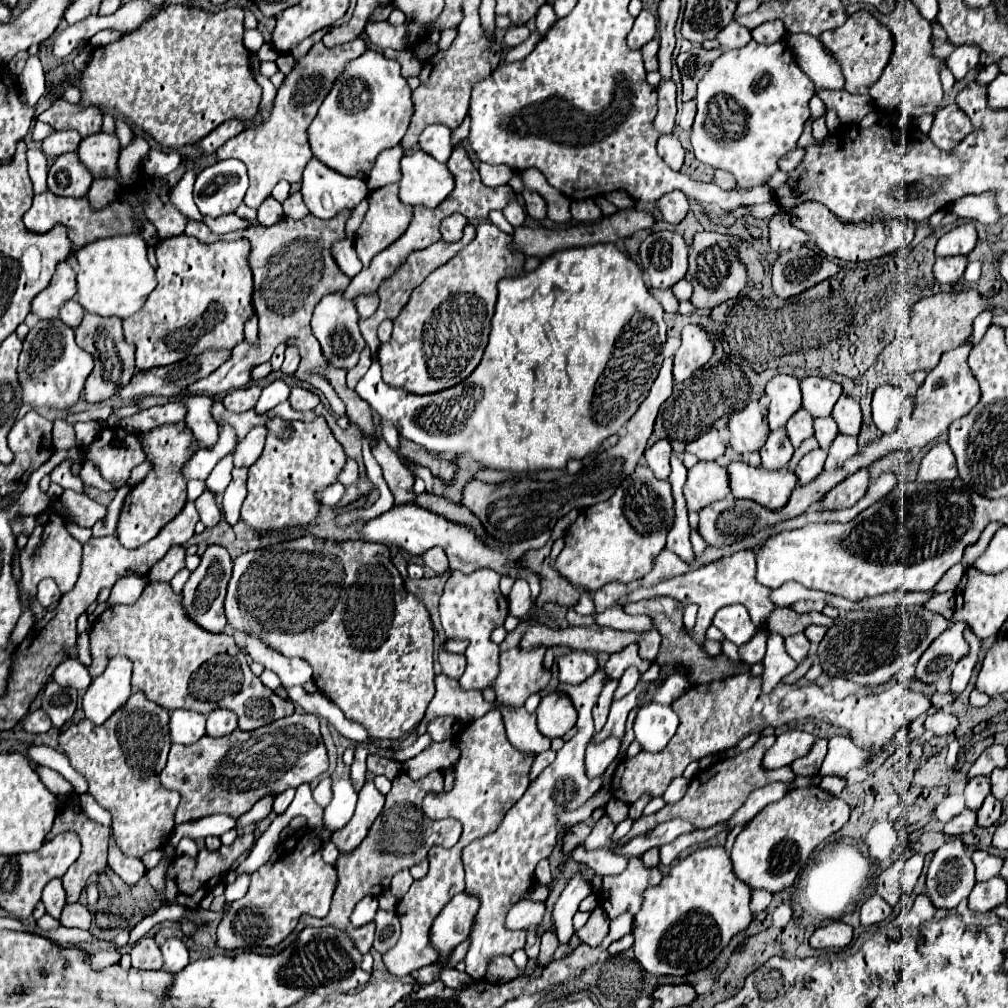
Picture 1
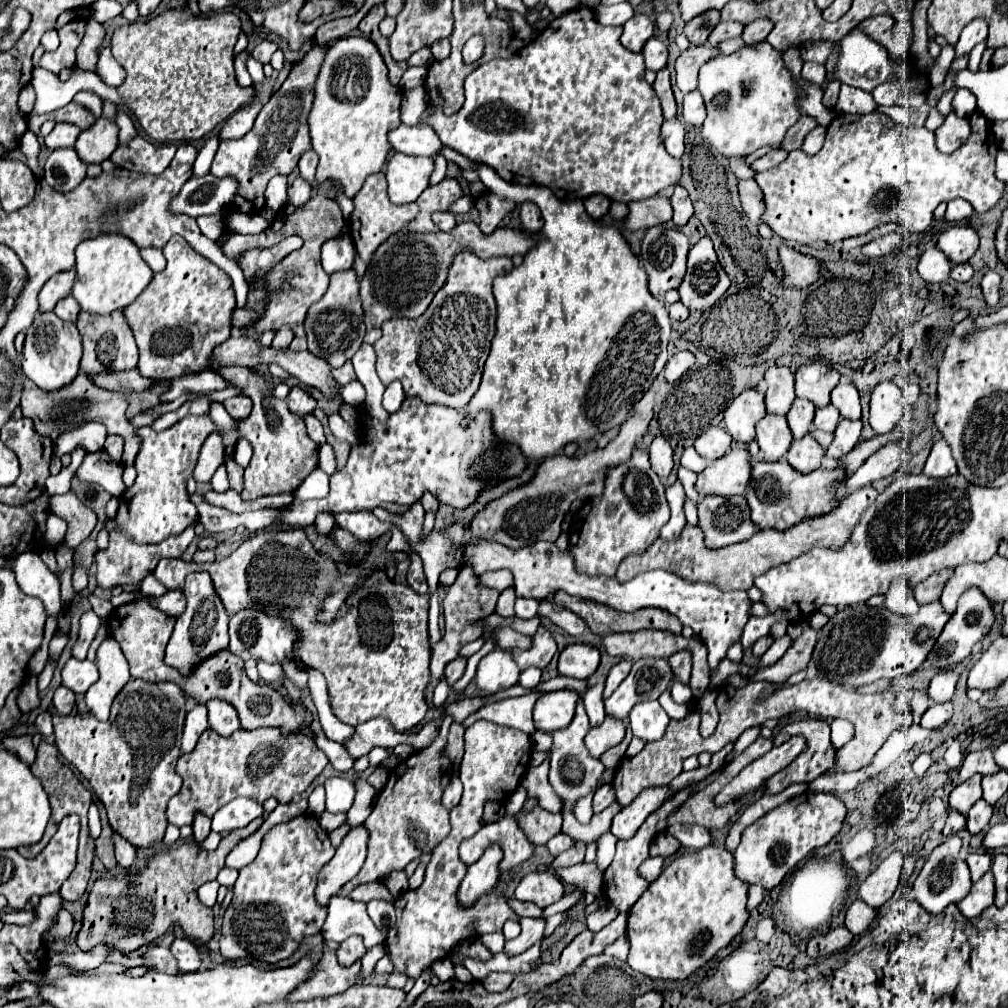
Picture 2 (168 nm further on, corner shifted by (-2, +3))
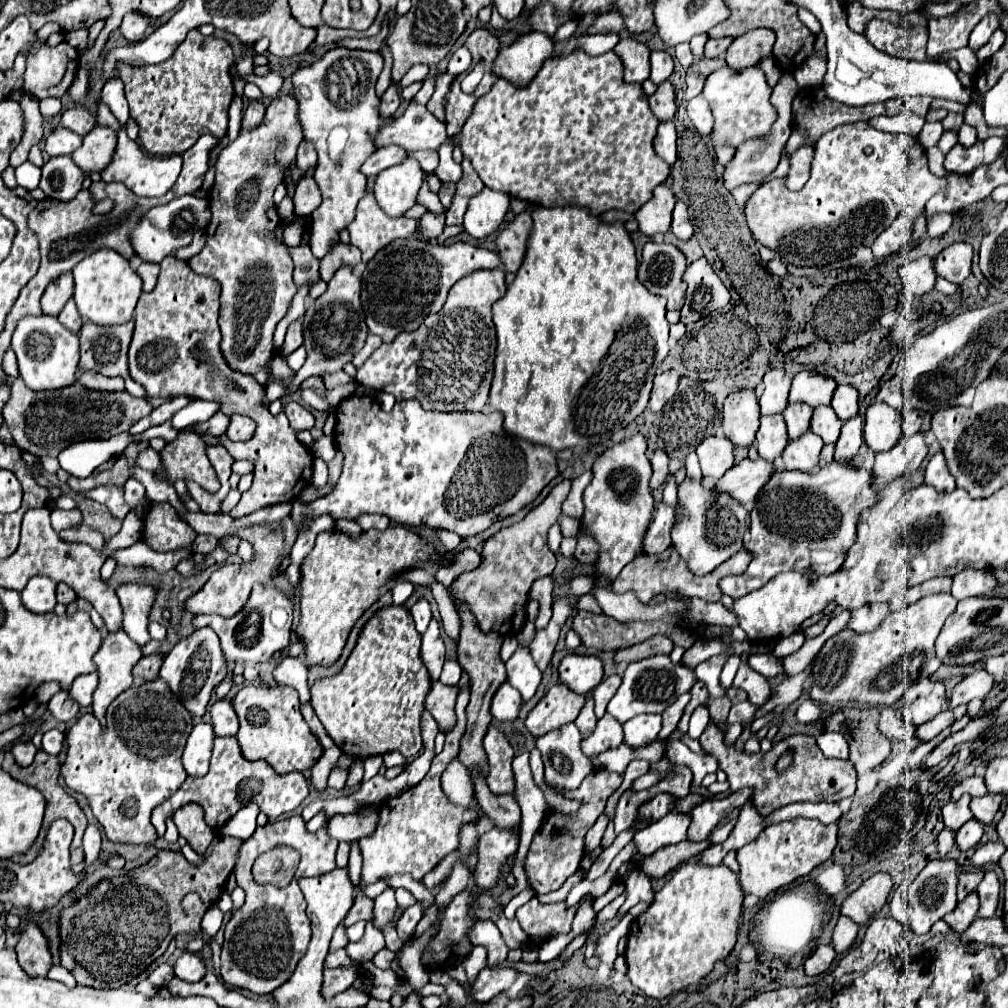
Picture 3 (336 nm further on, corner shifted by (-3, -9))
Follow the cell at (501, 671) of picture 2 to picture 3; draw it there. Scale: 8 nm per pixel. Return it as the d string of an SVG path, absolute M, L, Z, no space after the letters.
M503 683L497 689L497 695L493 697L491 715L497 721L515 721L519 717L521 703L523 703L521 695L517 695L517 691L513 691L513 687L509 687L509 683Z

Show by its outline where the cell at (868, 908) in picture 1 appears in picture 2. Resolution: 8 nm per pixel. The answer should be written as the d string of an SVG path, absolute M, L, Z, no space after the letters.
M854 901L854 903L850 903L850 907L846 911L846 927L854 935L862 935L864 931L868 931L868 927L872 925L872 921L876 917L878 917L878 913L874 907L870 907L868 903L862 903L862 901Z

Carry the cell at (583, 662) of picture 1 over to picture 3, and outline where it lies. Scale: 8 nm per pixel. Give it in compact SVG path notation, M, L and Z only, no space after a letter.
M567 655L559 665L559 679L569 689L587 695L603 679L603 663L593 655Z

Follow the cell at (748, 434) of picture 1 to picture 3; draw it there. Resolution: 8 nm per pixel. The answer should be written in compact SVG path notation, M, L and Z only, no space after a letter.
M753 391L731 393L723 401L723 431L735 447L749 447L759 429L759 407Z

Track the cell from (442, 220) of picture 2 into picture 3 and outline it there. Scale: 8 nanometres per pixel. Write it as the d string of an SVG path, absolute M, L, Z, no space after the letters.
M425 213L421 217L421 235L429 239L437 239L445 229L445 215L435 215L435 213Z

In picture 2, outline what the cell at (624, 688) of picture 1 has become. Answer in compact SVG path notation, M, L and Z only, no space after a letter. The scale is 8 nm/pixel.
M620 661L618 665L614 665L614 667L610 669L608 679L606 679L606 687L604 687L604 697L606 697L606 699L608 699L608 697L616 691L616 687L628 677L630 669L632 669L632 663L630 663L630 661Z

